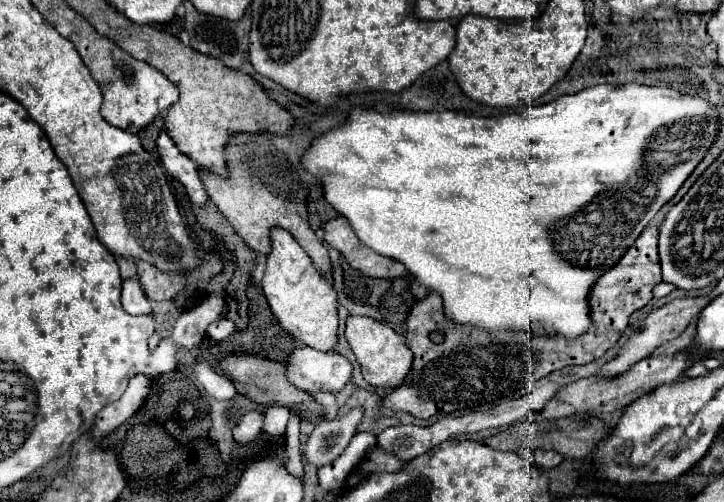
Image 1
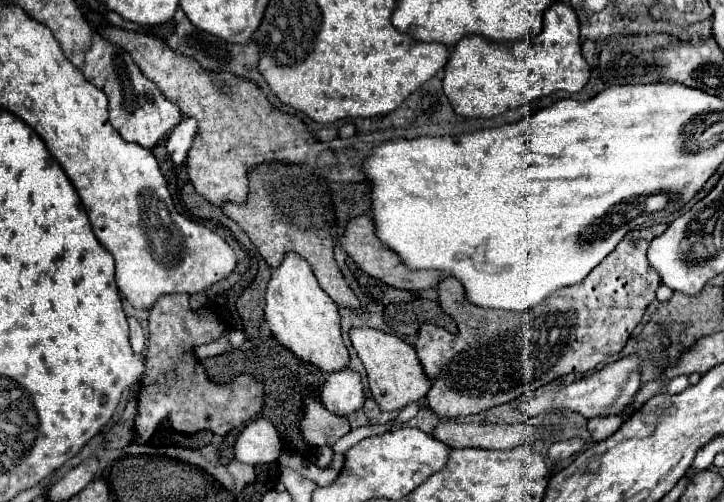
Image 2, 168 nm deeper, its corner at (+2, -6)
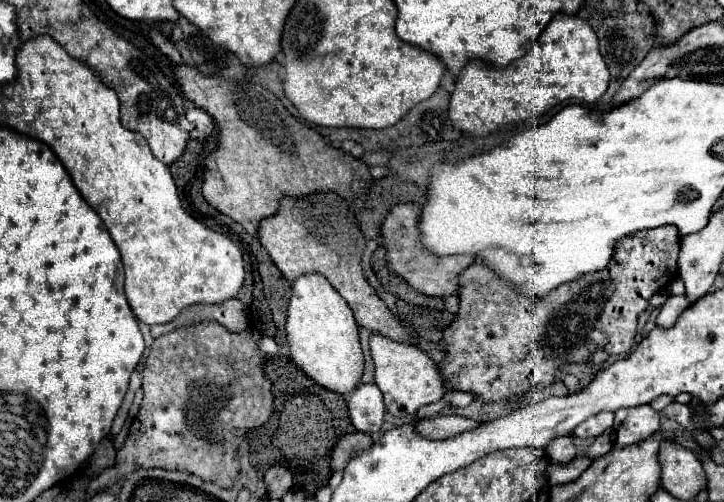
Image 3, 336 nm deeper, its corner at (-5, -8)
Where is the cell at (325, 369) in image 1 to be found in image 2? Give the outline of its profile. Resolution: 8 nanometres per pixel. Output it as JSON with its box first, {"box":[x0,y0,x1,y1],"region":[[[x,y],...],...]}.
{"box":[322,370,366,416],"region":[[[340,370],[326,374],[326,382],[322,386],[322,402],[332,414],[348,416],[360,410],[366,402],[360,374],[354,370]]]}

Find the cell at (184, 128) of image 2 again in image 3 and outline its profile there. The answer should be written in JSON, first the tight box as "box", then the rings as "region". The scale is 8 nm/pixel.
{"box":[187,106,213,141],"region":[[[189,106],[187,108],[189,112],[189,120],[195,122],[195,130],[191,132],[191,139],[197,141],[203,141],[211,132],[213,132],[213,120],[207,112],[197,108],[197,106]]]}

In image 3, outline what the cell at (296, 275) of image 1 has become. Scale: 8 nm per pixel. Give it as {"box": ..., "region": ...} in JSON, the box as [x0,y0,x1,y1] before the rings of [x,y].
{"box":[287,274,363,392],"region":[[[305,274],[293,282],[287,304],[287,344],[293,362],[303,368],[317,384],[333,392],[351,392],[363,374],[363,352],[357,322],[347,302],[321,274]]]}

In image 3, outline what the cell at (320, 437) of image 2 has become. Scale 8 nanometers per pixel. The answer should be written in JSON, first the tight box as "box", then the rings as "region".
{"box":[331,432,371,470],"region":[[[351,432],[351,434],[343,434],[339,438],[339,442],[333,446],[331,452],[331,468],[333,470],[343,470],[347,466],[347,462],[361,450],[369,448],[371,436],[365,432]]]}

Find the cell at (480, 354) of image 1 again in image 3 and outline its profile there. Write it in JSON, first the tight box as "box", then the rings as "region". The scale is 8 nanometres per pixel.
{"box":[439,226,681,404],"region":[[[659,226],[635,232],[633,236],[627,236],[621,244],[617,244],[613,264],[609,264],[605,272],[561,284],[561,288],[555,288],[541,300],[521,300],[521,296],[511,292],[511,288],[505,288],[505,284],[501,284],[501,280],[497,280],[497,276],[493,276],[493,272],[489,272],[485,264],[471,264],[459,274],[459,312],[451,326],[443,332],[441,340],[441,344],[445,346],[445,360],[439,364],[439,368],[447,386],[461,392],[471,392],[485,404],[505,402],[517,394],[545,390],[555,382],[557,374],[567,368],[567,364],[589,364],[597,348],[605,350],[609,356],[627,354],[635,344],[639,314],[645,312],[649,308],[649,300],[655,294],[663,292],[677,276],[679,238],[681,236],[675,226]]]}

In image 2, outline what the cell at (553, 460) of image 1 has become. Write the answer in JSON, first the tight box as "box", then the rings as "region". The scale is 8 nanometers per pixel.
{"box":[548,438,584,464],"region":[[[570,438],[570,440],[564,440],[564,442],[556,442],[556,444],[550,446],[548,456],[554,464],[558,464],[558,462],[564,462],[566,458],[574,456],[576,452],[580,452],[582,446],[584,446],[582,438]]]}

